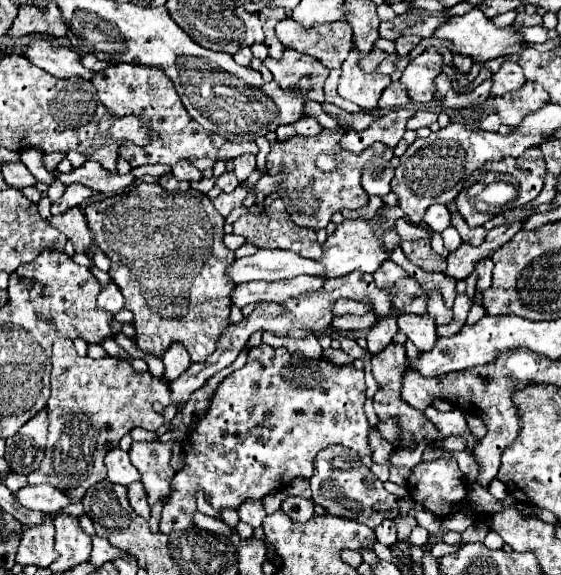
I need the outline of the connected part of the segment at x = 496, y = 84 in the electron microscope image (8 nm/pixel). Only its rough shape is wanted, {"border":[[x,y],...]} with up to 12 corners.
{"border":[[503,62],[491,80],[493,96],[525,84],[517,62]]}

